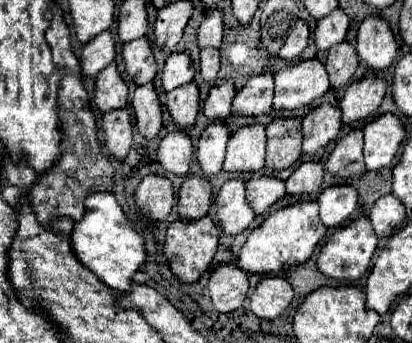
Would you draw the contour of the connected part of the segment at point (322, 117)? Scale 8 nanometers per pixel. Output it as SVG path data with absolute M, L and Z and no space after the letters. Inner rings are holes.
M320 104L312 108L302 118L302 132L304 132L302 150L306 154L314 154L318 148L324 148L330 140L334 140L342 128L340 116L342 114L338 106L334 104Z

